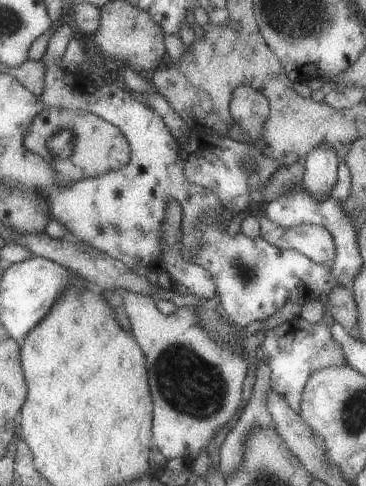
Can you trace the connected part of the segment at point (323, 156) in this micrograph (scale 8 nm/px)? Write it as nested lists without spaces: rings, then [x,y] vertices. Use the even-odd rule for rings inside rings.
[[[317,145],[306,152],[302,190],[315,200],[335,198],[332,190],[336,183],[338,162],[337,154],[331,145],[325,148]]]

